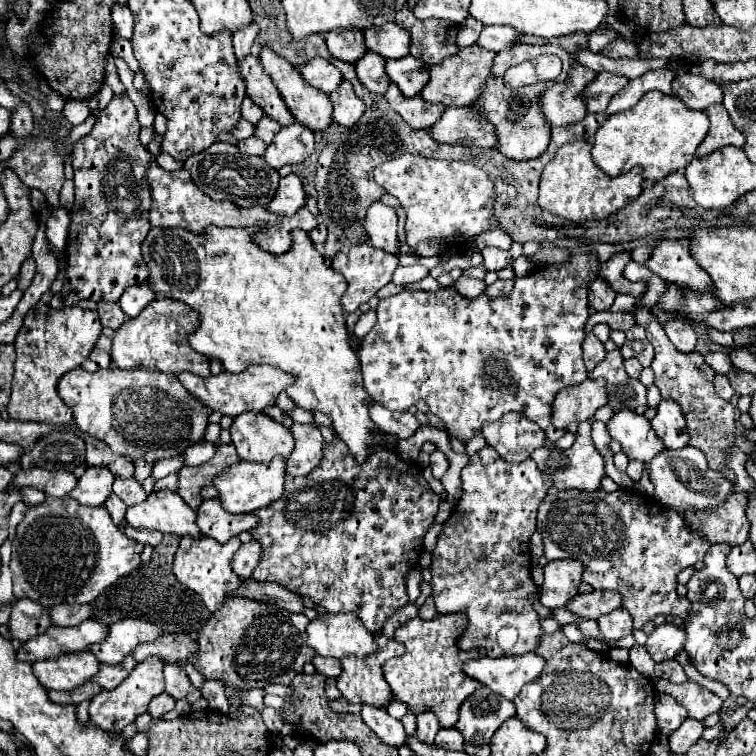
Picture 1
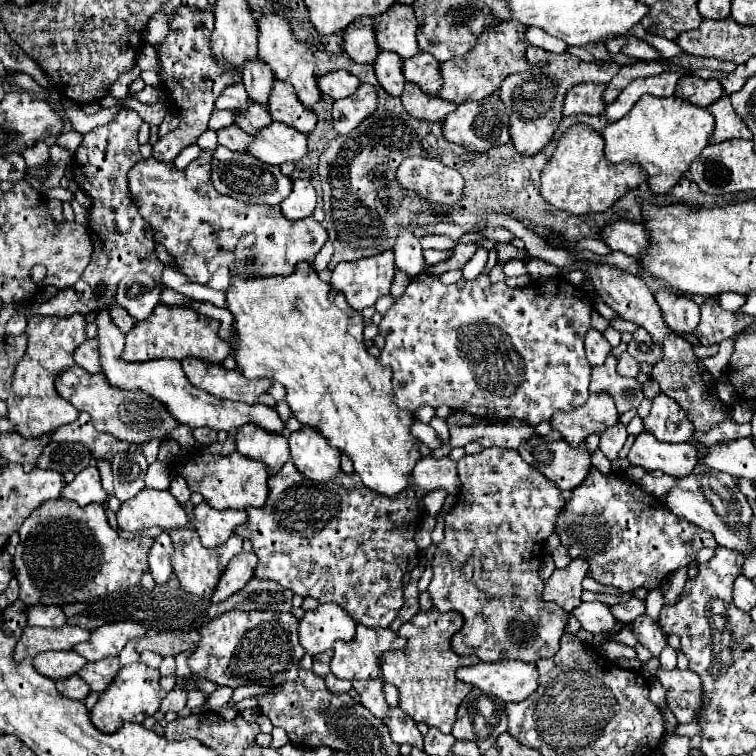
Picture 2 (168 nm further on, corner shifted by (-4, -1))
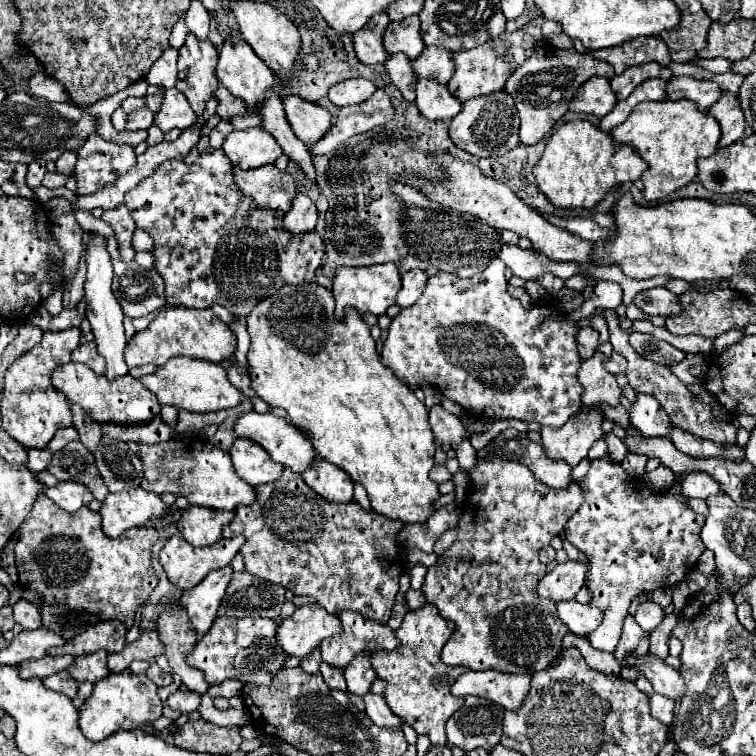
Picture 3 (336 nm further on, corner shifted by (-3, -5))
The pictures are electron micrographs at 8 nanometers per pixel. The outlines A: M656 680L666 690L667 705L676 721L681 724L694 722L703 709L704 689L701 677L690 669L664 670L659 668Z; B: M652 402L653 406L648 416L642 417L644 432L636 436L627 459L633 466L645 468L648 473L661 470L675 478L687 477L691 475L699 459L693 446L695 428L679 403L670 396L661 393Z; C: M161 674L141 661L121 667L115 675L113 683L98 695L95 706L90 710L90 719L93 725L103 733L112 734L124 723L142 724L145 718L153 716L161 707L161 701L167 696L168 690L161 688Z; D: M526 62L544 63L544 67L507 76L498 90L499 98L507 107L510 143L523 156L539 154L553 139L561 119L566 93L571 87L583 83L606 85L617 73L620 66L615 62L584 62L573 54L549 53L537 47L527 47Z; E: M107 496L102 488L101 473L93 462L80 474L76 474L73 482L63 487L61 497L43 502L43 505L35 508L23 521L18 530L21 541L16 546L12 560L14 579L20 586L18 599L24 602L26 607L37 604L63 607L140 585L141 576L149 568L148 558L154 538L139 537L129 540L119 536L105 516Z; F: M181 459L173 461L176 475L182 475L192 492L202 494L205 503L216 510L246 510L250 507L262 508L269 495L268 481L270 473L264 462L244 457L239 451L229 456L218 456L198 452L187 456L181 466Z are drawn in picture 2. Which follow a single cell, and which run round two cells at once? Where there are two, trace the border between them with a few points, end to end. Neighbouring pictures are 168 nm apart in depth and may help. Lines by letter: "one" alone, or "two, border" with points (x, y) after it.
A: one
B: two, border (644, 430), (648, 430), (659, 440), (686, 442), (692, 445)
C: one
D: one
E: two, border (61, 497), (65, 497), (82, 506), (91, 502), (103, 505)
F: one

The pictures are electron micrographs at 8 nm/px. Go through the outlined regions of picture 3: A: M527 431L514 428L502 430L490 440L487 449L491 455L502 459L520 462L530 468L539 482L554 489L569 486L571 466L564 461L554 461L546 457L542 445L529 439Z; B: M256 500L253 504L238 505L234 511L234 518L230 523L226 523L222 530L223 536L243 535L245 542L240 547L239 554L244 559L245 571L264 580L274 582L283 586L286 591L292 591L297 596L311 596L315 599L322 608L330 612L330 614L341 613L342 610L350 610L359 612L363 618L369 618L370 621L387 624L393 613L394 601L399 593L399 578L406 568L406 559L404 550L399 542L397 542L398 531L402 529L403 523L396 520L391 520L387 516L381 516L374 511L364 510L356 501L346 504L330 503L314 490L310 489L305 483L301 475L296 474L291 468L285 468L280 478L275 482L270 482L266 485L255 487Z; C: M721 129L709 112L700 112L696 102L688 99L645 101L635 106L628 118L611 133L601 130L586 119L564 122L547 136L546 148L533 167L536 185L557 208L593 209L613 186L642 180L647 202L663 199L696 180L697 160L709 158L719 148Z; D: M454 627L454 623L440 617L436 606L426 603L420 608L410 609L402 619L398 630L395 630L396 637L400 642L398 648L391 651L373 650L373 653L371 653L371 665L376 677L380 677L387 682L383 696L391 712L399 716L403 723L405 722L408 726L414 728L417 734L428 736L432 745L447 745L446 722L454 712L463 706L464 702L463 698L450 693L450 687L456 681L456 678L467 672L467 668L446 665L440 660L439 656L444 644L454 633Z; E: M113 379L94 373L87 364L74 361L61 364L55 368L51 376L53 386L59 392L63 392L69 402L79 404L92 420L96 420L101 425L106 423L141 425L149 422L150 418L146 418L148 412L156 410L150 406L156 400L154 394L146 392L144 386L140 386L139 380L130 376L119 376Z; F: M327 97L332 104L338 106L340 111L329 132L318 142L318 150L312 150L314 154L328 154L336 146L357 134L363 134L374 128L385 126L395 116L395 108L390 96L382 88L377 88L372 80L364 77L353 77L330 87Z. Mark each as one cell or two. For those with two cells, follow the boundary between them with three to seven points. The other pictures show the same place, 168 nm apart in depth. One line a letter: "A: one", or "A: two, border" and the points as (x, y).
A: one
B: one
C: two, border (611, 133), (610, 136), (614, 140), (631, 145), (646, 163), (647, 167), (640, 178)
D: one
E: one
F: two, border (377, 88), (371, 96), (360, 103), (348, 104), (339, 108)

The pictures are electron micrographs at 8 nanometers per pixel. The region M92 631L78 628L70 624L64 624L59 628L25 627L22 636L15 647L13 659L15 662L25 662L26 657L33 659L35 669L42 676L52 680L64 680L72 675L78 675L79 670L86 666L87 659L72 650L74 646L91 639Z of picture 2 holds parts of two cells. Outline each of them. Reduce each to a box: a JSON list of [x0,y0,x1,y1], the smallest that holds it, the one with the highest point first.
[[15,624,92,662],[33,650,87,681]]

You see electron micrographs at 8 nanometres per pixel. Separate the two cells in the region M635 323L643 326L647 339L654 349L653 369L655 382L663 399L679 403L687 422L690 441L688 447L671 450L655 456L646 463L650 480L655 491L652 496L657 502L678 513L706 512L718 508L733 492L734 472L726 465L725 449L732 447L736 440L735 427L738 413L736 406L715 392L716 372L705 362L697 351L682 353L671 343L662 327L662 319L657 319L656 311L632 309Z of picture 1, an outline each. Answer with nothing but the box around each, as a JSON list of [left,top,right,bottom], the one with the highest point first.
[[632,309,738,483],[645,445,733,514]]

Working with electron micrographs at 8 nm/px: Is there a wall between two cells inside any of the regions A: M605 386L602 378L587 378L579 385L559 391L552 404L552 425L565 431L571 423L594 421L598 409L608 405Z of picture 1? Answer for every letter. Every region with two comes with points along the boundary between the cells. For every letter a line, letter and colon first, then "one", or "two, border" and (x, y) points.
A: one

